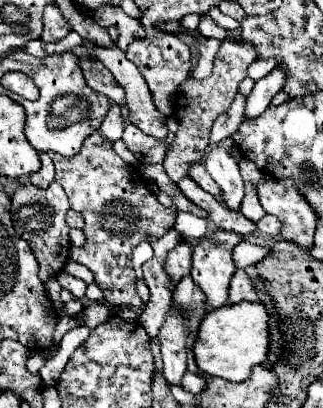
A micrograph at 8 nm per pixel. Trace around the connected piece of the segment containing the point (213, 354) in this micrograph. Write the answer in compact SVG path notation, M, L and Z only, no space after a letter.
M243 301L237 305L223 305L211 309L199 325L199 335L193 347L195 361L199 369L213 377L223 377L227 381L245 381L251 375L251 367L257 367L269 357L269 311L263 303Z

